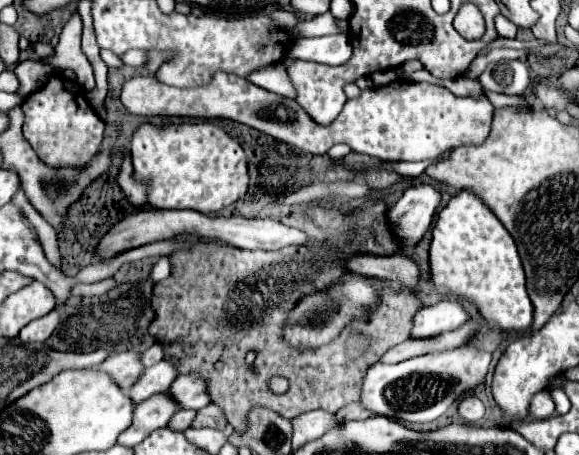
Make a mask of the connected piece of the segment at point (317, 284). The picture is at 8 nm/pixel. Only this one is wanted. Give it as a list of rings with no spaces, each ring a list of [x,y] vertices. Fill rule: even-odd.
[[[377,201],[361,211],[311,205],[283,215],[279,221],[307,233],[309,241],[279,251],[245,251],[231,245],[197,243],[189,251],[173,253],[171,275],[153,287],[151,307],[155,319],[149,325],[149,333],[165,339],[161,341],[167,347],[165,359],[171,359],[179,373],[195,371],[207,379],[213,403],[225,411],[227,421],[237,431],[245,429],[245,415],[253,405],[273,407],[279,415],[293,419],[313,409],[339,411],[343,405],[359,401],[367,369],[379,363],[391,347],[411,337],[411,319],[423,307],[423,301],[413,291],[383,287],[375,309],[379,313],[369,313],[367,321],[353,319],[351,323],[351,331],[361,329],[377,339],[367,361],[343,361],[343,339],[347,335],[339,335],[319,349],[291,349],[283,337],[283,329],[287,313],[291,313],[299,299],[343,281],[349,271],[345,263],[353,255],[371,253],[389,257],[405,251],[401,239],[389,227],[385,201]],[[249,351],[257,353],[257,375],[245,371],[245,355]],[[219,359],[223,367],[217,371],[215,363]],[[273,375],[289,379],[291,387],[285,395],[269,391],[267,381]]]

